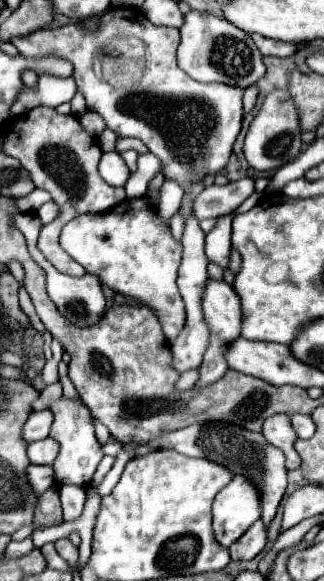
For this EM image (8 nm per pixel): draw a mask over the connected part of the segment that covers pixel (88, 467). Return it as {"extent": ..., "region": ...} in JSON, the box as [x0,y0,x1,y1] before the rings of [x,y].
{"extent":[49,398,103,488],"region":[[[61,398],[59,402],[51,404],[49,408],[55,414],[55,422],[51,426],[51,438],[55,438],[61,444],[59,456],[53,464],[55,482],[61,484],[61,486],[63,484],[75,484],[75,486],[87,488],[95,470],[97,470],[97,464],[103,458],[101,444],[97,442],[95,428],[91,424],[91,412],[83,402],[75,402],[75,400],[67,400],[67,398]]]}

